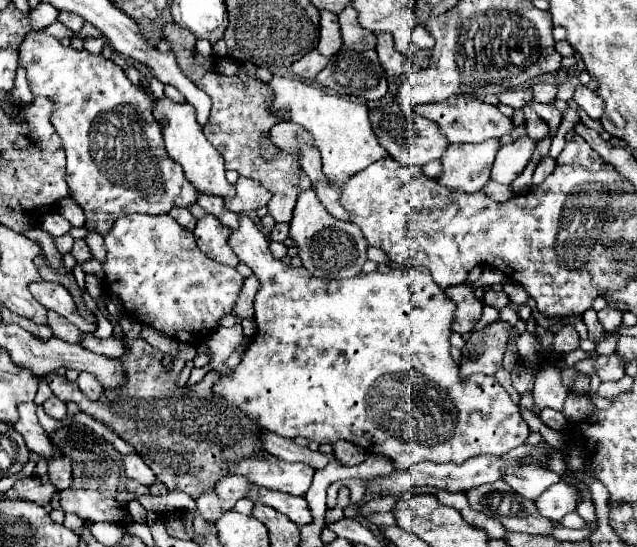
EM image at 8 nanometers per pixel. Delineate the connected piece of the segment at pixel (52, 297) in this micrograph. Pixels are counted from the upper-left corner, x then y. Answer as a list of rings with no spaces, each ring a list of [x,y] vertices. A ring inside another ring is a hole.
[[[39,281],[39,283],[33,283],[29,287],[29,291],[33,293],[33,297],[47,309],[59,313],[61,317],[65,317],[67,321],[75,323],[81,331],[85,333],[91,333],[97,329],[95,323],[89,323],[85,319],[81,319],[77,313],[75,313],[75,303],[73,303],[73,297],[69,295],[69,291],[59,285],[59,283],[51,283],[51,281]]]

